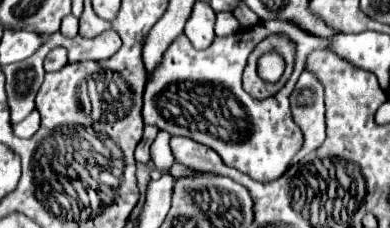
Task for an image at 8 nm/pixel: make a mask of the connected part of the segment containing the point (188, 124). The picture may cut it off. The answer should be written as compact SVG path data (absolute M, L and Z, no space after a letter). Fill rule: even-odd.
M277 20L257 22L255 26L239 30L237 34L233 34L229 38L215 38L213 44L207 50L195 50L185 36L179 36L177 42L173 42L173 46L169 46L169 50L165 52L165 62L161 62L161 70L157 70L157 74L153 74L147 82L147 88L145 88L145 94L143 94L143 122L145 124L155 124L159 130L165 130L169 134L187 136L191 140L197 140L197 142L205 144L205 146L211 146L223 158L223 162L227 166L245 172L253 180L271 182L287 170L291 158L297 154L297 150L301 148L301 142L303 142L301 130L295 126L295 122L291 118L289 94L291 94L299 74L303 72L303 64L305 64L307 54L313 52L313 50L325 50L325 48L327 48L327 40L311 36L311 34L303 32L301 28L289 24L289 22L277 22ZM275 32L281 32L281 34L289 36L289 40L295 44L293 74L277 94L273 94L269 98L263 98L263 100L255 100L253 96L249 96L243 90L241 74L243 74L243 68L245 68L247 58L253 52L253 48L261 40L269 38Z

